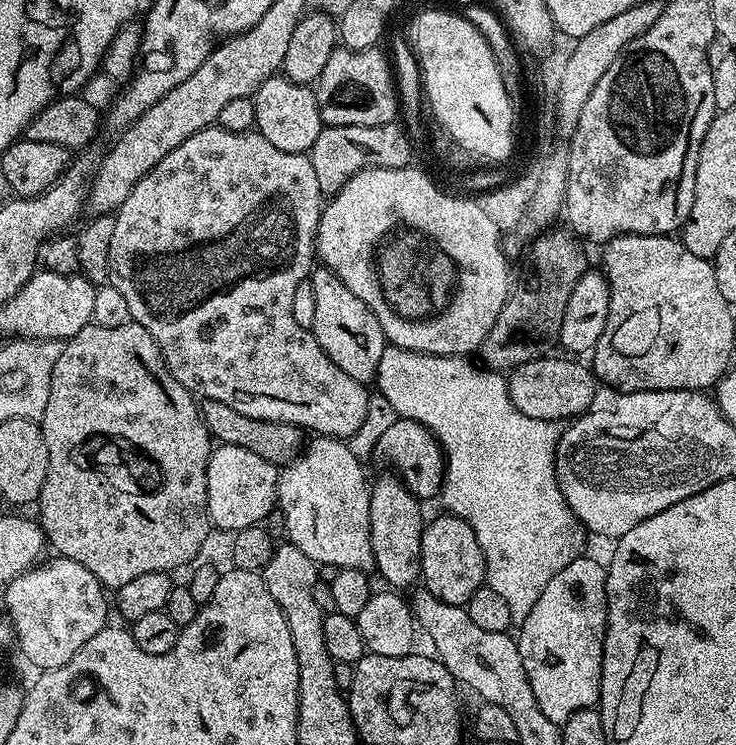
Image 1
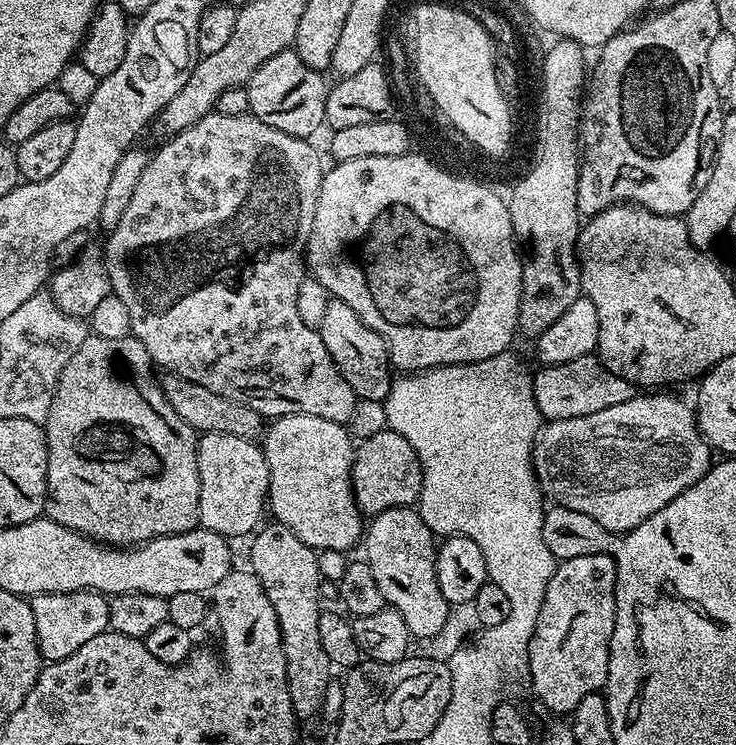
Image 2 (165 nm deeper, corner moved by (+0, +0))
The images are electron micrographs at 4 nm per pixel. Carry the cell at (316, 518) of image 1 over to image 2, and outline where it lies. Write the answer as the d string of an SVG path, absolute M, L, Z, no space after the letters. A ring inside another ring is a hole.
M278 416L267 425L262 436L264 457L268 463L268 499L270 512L286 525L306 546L324 552L344 552L361 543L362 513L352 493L352 457L354 440L345 425L317 416Z

